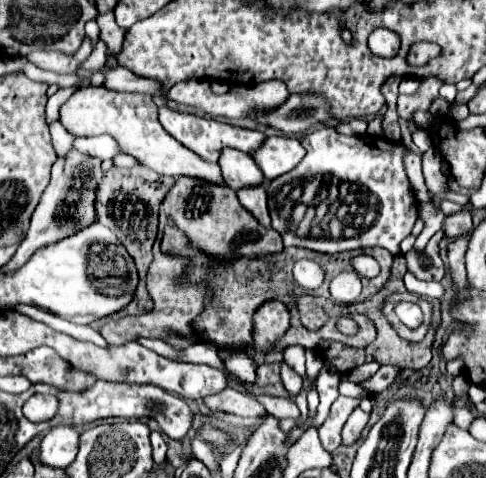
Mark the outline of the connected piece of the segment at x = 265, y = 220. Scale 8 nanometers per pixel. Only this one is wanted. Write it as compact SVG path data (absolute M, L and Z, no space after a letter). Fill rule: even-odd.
M255 186L255 188L243 188L237 192L237 198L241 202L241 206L245 210L249 210L257 222L265 228L271 228L271 218L267 212L267 194L263 186Z

